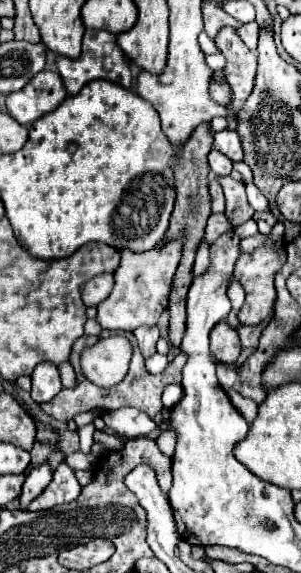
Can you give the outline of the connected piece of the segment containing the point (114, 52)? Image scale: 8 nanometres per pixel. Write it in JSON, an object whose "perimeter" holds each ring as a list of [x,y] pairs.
{"perimeter":[[[88,29],[84,33],[84,39],[82,39],[82,55],[78,59],[68,59],[68,57],[58,57],[56,59],[56,67],[58,67],[58,73],[64,81],[64,87],[68,91],[68,95],[78,95],[80,89],[90,83],[90,81],[96,81],[96,79],[106,79],[106,81],[112,81],[112,83],[118,83],[122,87],[130,87],[130,81],[132,81],[132,69],[130,69],[130,63],[126,59],[126,55],[122,53],[120,47],[116,47],[116,37],[106,33],[106,31],[94,31],[94,29]]]}

